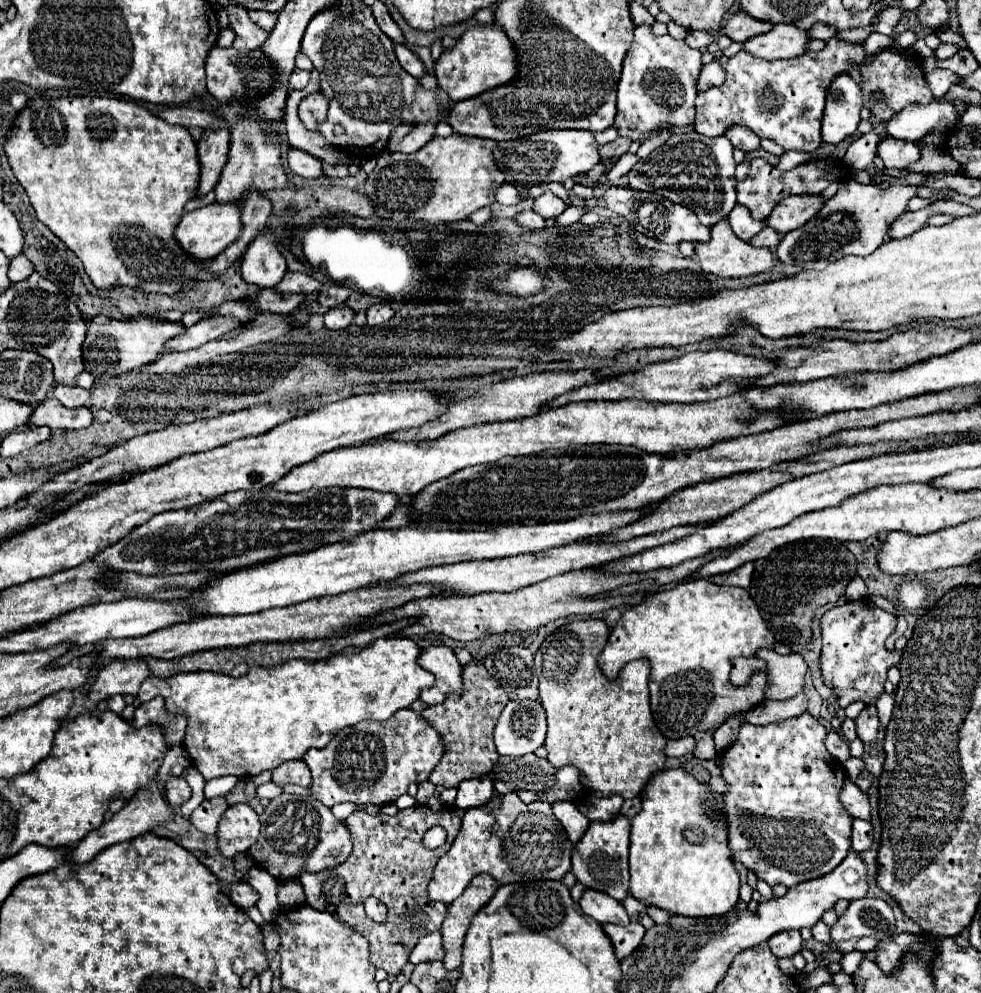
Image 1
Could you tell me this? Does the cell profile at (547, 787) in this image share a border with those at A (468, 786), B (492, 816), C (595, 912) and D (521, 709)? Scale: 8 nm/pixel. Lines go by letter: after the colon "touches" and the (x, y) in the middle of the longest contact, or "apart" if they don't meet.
A: touches (493, 783)
B: touches (522, 799)
C: apart
D: touches (517, 756)

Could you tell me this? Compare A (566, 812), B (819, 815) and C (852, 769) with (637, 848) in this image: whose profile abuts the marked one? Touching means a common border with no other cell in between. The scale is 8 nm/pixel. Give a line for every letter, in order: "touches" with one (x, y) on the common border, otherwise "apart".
A: apart
B: touches (727, 835)
C: apart

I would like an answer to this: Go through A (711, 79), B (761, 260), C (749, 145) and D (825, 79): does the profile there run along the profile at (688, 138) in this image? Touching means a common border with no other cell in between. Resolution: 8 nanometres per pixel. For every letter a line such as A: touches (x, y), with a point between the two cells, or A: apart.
A: apart
B: touches (719, 221)
C: touches (729, 141)
D: touches (708, 135)

